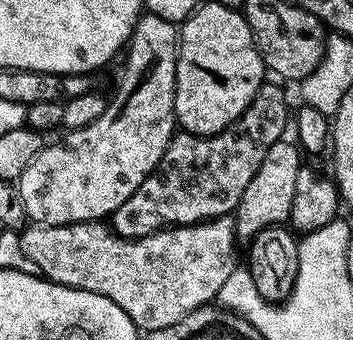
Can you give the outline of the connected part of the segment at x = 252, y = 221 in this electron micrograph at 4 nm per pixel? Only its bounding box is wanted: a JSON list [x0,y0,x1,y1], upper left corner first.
[233,139,305,239]

